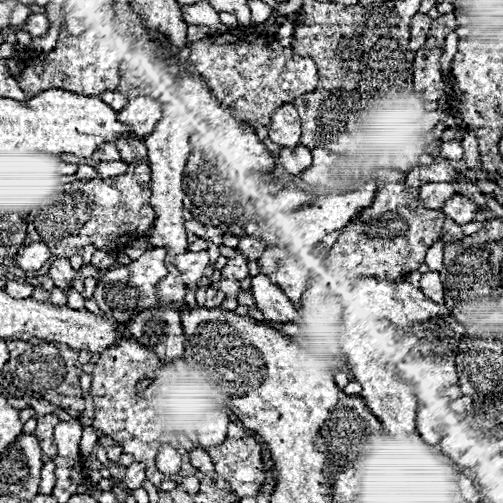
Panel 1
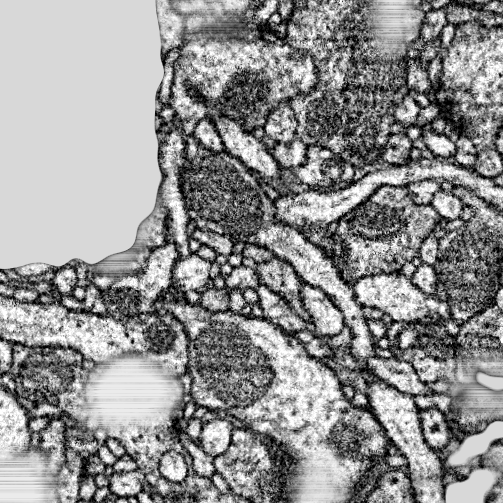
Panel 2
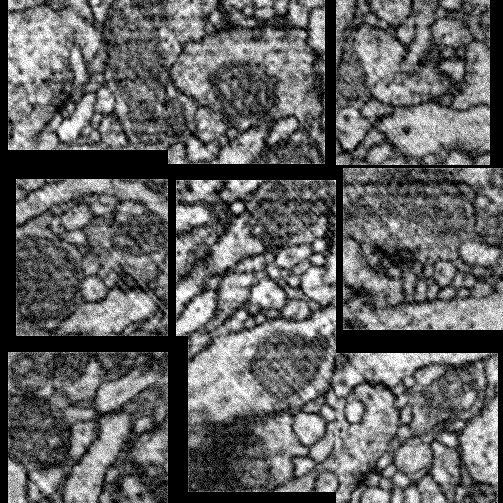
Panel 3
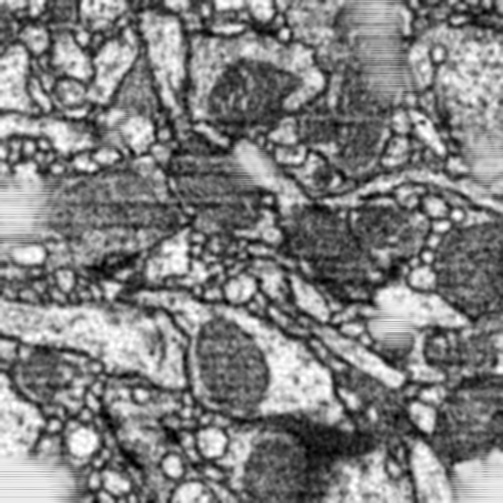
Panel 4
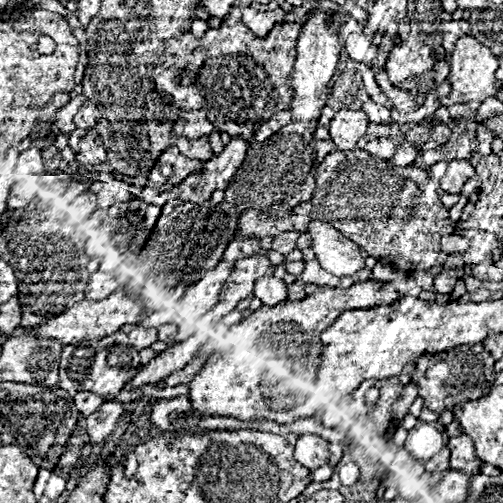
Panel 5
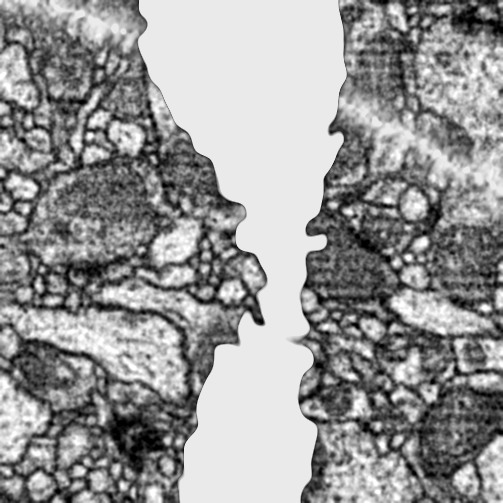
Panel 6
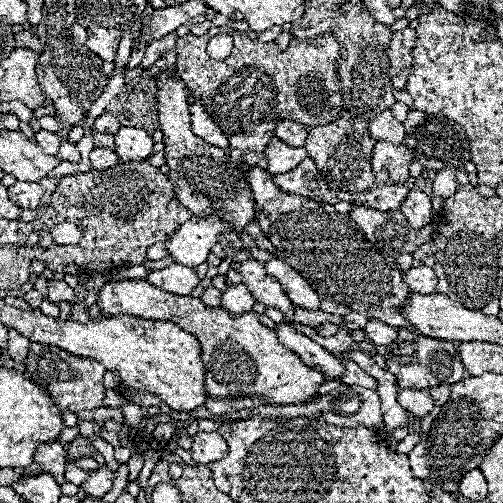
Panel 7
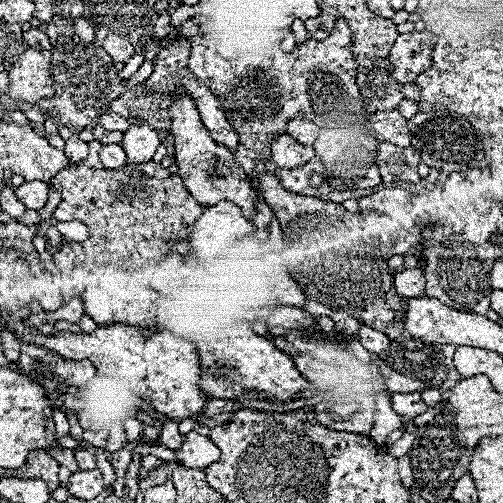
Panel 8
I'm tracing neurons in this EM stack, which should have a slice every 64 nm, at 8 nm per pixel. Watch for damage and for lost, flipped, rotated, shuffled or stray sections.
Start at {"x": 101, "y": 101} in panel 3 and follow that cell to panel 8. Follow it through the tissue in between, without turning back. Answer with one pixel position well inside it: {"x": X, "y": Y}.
{"x": 261, "y": 88}

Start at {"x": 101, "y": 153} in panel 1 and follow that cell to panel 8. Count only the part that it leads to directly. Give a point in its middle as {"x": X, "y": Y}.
{"x": 112, "y": 156}

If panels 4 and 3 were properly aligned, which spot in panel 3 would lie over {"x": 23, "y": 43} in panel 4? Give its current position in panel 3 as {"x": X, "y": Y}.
{"x": 466, "y": 40}

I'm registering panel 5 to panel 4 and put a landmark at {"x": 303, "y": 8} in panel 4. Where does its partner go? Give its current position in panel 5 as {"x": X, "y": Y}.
{"x": 181, "y": 0}

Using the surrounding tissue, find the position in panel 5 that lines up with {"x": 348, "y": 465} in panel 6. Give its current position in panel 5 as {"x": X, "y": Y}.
{"x": 164, "y": 476}

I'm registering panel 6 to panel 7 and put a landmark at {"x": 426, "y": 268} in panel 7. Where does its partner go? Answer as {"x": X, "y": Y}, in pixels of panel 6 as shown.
{"x": 418, "y": 265}

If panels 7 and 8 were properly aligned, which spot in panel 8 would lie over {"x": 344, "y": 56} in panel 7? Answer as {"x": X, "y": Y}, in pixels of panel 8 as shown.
{"x": 353, "y": 53}

